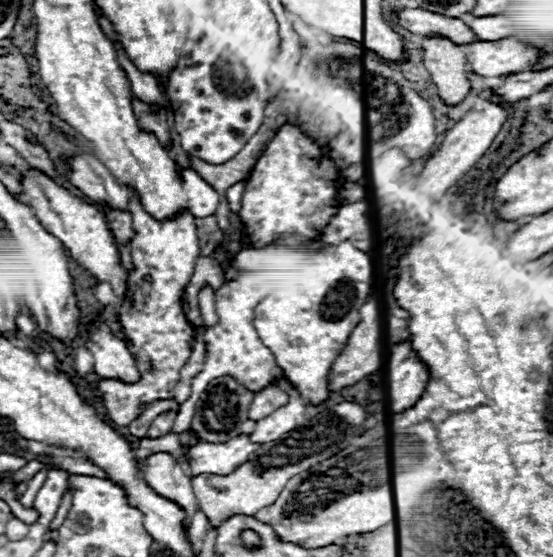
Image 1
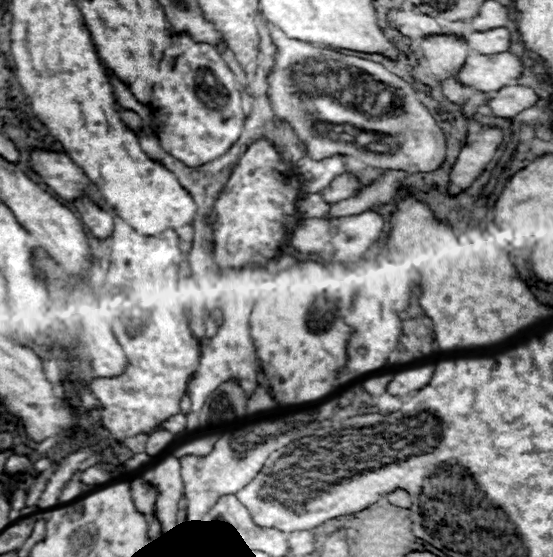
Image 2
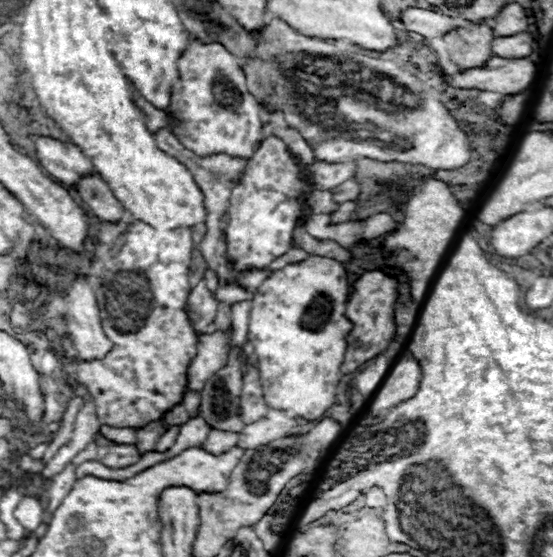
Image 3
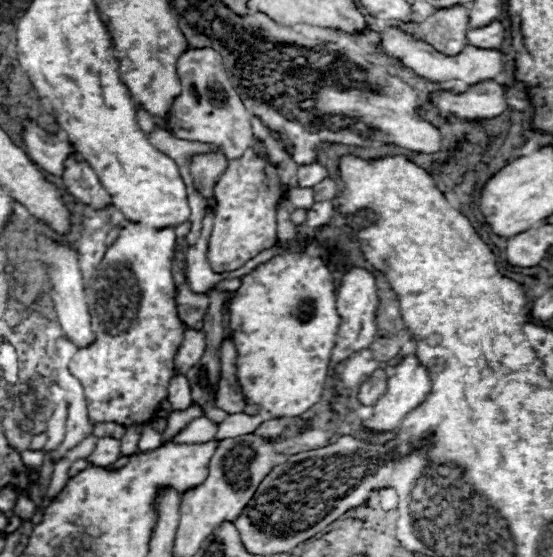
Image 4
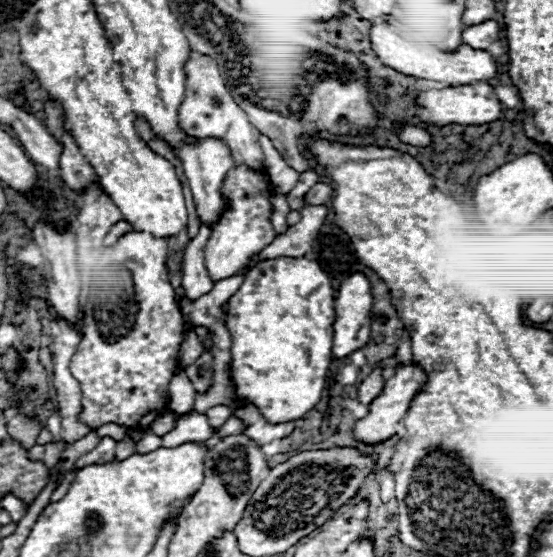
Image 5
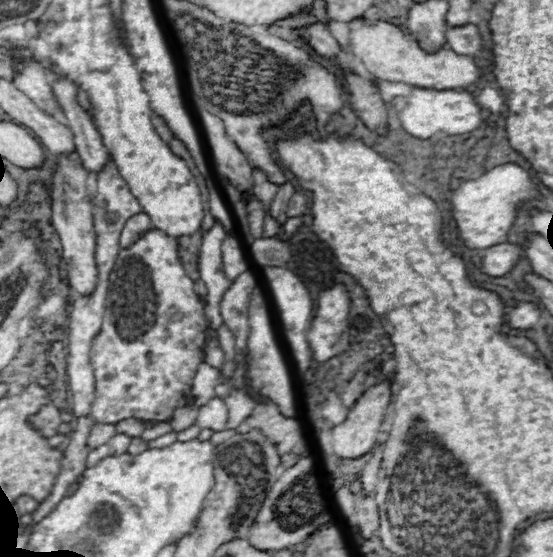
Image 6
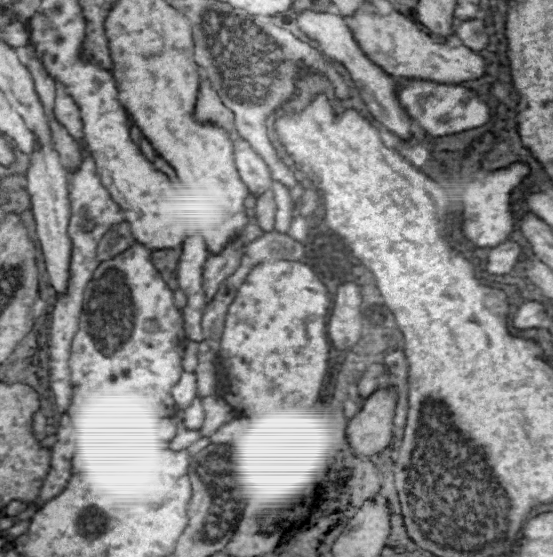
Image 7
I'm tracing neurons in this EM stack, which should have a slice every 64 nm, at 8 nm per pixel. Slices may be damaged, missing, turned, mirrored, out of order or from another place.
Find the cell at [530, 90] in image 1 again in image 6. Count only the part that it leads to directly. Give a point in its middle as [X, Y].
[425, 114]

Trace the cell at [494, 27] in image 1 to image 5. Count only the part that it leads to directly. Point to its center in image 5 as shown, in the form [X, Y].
[478, 37]

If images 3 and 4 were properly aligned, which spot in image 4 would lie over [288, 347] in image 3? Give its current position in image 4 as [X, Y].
[274, 340]

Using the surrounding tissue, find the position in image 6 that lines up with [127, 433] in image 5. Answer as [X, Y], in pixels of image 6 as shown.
[145, 426]

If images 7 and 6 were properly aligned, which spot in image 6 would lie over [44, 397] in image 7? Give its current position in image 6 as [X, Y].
[60, 391]

